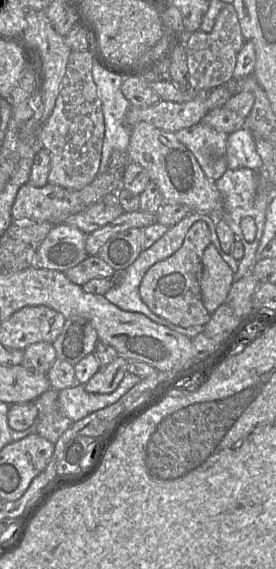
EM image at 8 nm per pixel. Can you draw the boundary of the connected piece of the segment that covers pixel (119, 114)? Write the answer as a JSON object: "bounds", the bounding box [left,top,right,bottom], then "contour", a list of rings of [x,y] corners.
{"bounds":[92,62,132,173],"contour":[[[94,62],[92,77],[102,102],[105,135],[98,173],[107,170],[111,154],[115,150],[127,152],[131,130],[127,127],[126,115],[132,104],[123,95],[123,77],[110,72]]]}

